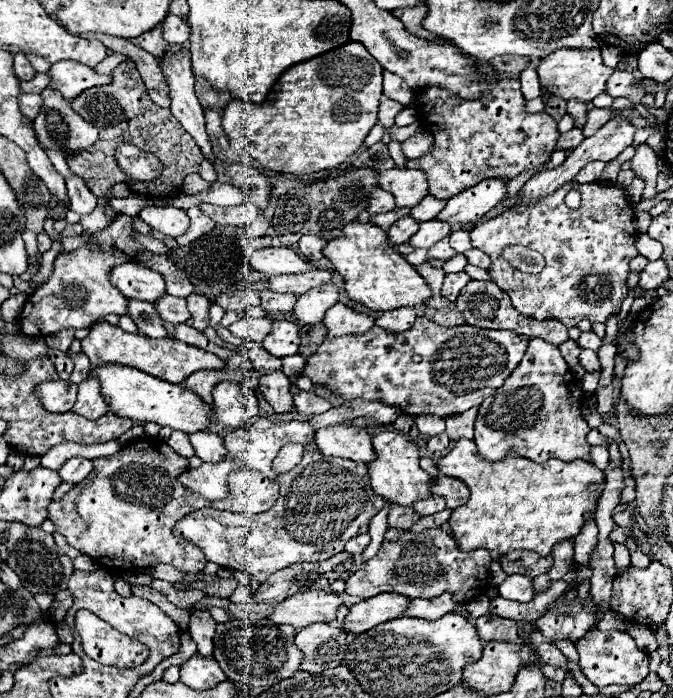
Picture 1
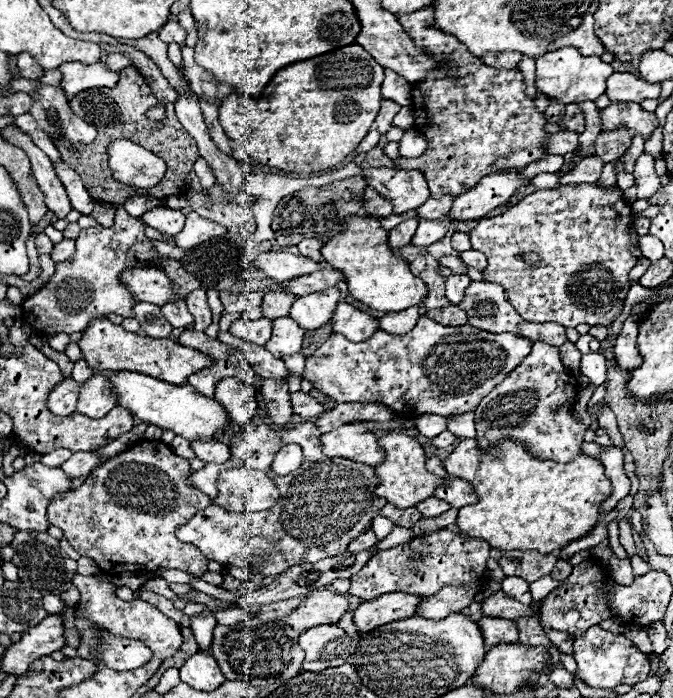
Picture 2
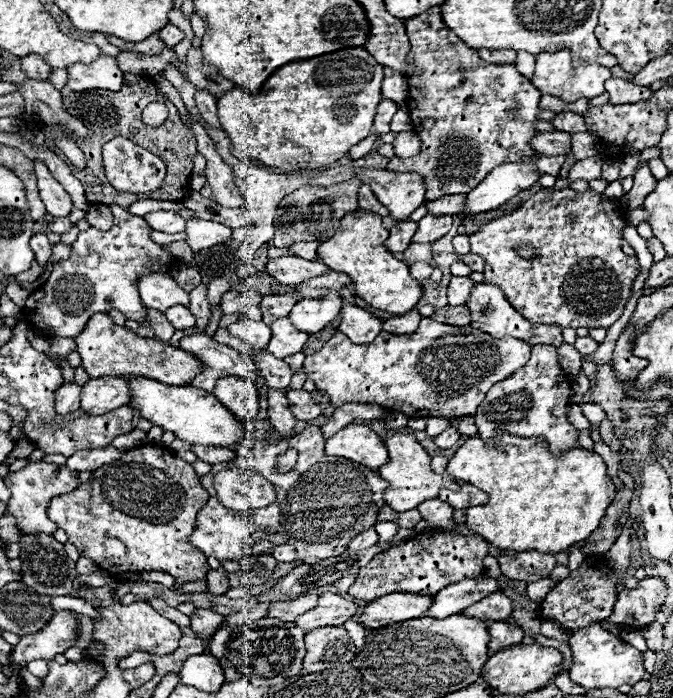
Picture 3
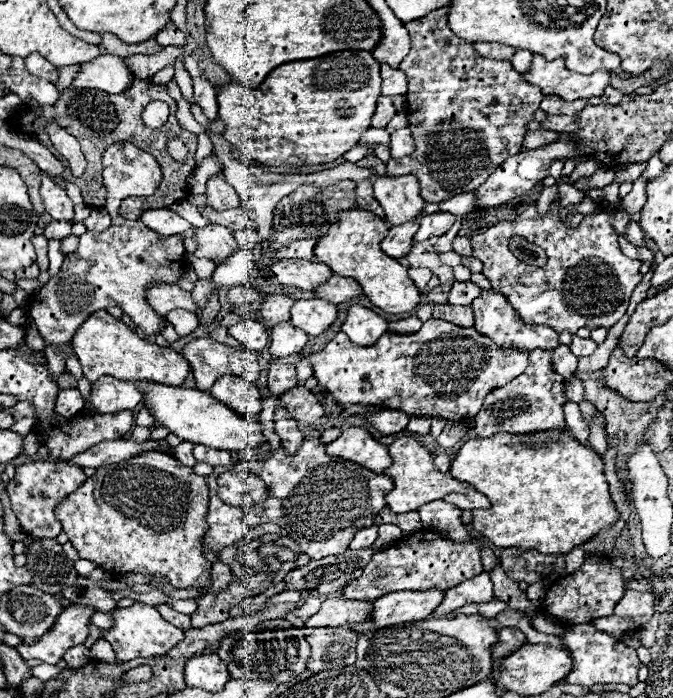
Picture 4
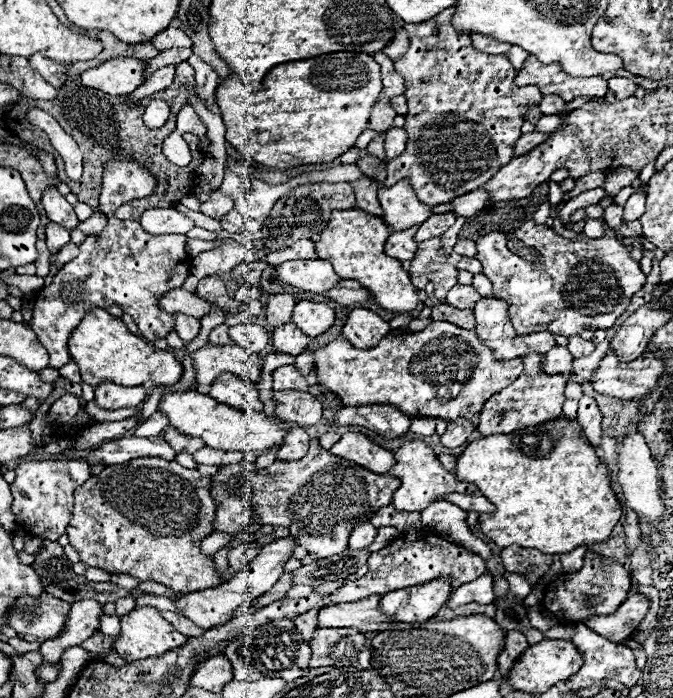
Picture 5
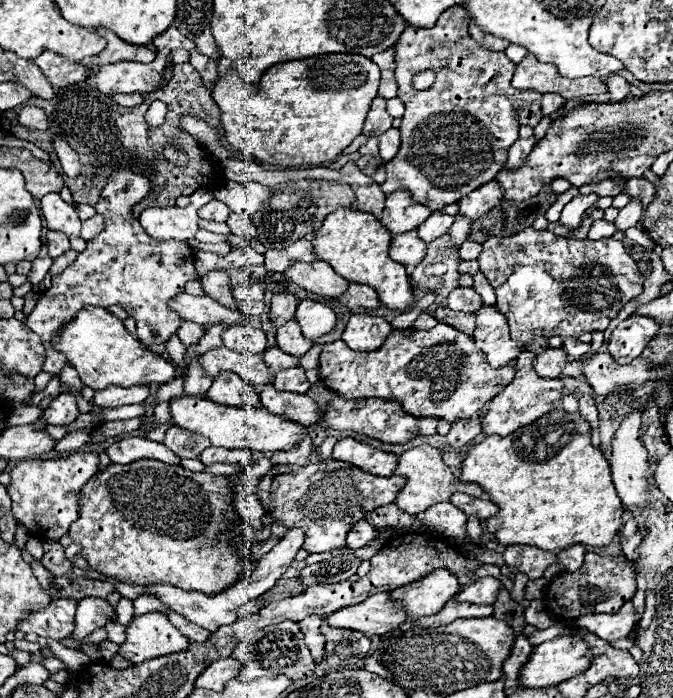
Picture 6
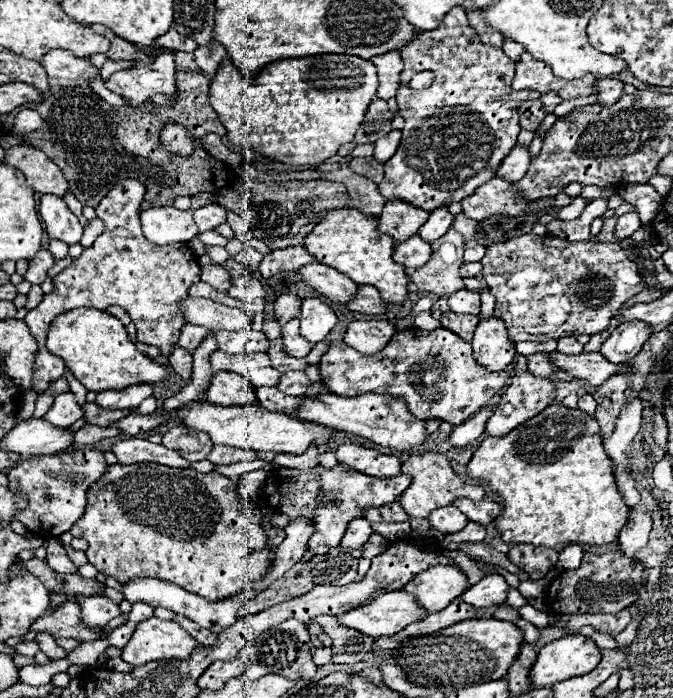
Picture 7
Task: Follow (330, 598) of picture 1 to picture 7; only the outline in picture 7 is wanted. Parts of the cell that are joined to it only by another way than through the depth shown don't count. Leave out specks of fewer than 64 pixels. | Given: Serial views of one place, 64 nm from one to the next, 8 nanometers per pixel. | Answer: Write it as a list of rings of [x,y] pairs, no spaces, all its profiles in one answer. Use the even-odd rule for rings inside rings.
[[[386,592],[380,598],[338,616],[340,624],[360,630],[372,638],[384,638],[388,634],[398,634],[406,626],[420,622],[428,616],[412,594],[408,592]]]

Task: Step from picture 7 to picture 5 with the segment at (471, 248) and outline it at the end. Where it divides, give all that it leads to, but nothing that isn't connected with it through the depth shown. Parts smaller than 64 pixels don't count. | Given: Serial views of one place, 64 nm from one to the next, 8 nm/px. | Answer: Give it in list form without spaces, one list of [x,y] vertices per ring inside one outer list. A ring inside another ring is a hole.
[[[458,240],[454,246],[454,252],[464,256],[464,258],[474,258],[476,256],[476,242],[474,240]]]

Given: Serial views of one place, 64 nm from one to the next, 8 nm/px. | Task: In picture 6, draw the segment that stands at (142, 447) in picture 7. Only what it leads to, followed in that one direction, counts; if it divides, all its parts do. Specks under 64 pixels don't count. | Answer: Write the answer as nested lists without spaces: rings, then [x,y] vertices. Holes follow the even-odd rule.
[[[124,438],[114,442],[106,454],[114,464],[132,464],[136,460],[158,460],[164,464],[180,466],[180,458],[160,442],[152,442],[148,438]]]

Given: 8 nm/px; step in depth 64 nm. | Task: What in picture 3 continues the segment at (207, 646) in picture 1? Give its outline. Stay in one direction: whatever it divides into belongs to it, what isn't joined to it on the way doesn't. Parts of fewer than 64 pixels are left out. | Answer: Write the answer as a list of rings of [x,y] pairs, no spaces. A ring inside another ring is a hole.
[[[196,608],[192,614],[192,624],[190,628],[196,630],[202,638],[210,638],[216,628],[224,624],[224,616],[214,612],[212,608]]]

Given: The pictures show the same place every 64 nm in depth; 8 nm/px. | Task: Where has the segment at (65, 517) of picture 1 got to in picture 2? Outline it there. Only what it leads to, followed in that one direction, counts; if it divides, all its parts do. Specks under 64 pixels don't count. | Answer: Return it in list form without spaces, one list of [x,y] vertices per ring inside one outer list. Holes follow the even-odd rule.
[[[142,440],[92,470],[80,488],[56,494],[48,504],[48,520],[52,526],[64,530],[66,540],[72,544],[72,548],[76,548],[80,556],[92,558],[108,574],[168,568],[182,570],[192,576],[202,576],[208,572],[208,560],[200,554],[200,550],[196,550],[196,546],[188,546],[176,538],[176,530],[188,524],[188,520],[198,510],[212,502],[212,498],[208,498],[190,482],[190,474],[190,462],[176,456],[166,444]]]

